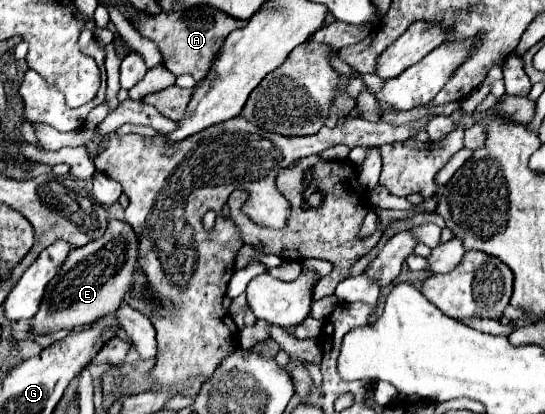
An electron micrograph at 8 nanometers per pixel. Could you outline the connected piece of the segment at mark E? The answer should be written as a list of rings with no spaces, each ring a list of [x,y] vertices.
[[[110,220],[108,230],[102,238],[92,240],[86,246],[74,248],[68,254],[64,266],[46,288],[40,310],[32,318],[32,330],[36,334],[62,328],[72,330],[76,326],[94,322],[100,316],[112,314],[124,300],[126,292],[130,292],[136,268],[138,240],[132,226],[128,226],[128,222],[122,220]]]

